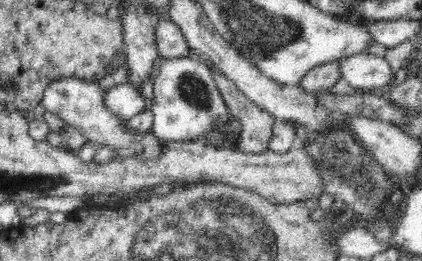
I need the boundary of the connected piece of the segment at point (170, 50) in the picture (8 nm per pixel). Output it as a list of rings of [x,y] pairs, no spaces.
[[[161,18],[154,29],[158,56],[167,60],[191,56],[191,48],[186,43],[182,31],[169,18]]]

